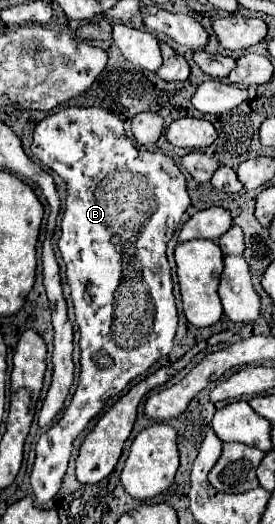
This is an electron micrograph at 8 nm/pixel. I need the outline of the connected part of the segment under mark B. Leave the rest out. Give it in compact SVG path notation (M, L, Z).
M75 106L63 108L43 118L33 130L31 152L41 160L41 164L57 172L67 184L67 202L57 248L65 262L65 274L75 306L75 322L81 332L79 386L61 420L53 424L35 446L31 488L37 502L45 504L61 488L73 440L103 410L107 398L119 394L133 378L143 374L173 348L177 330L177 308L171 292L173 284L165 248L175 228L181 224L181 216L189 206L189 194L185 176L181 174L173 158L161 152L137 150L125 134L123 122L103 108Z

